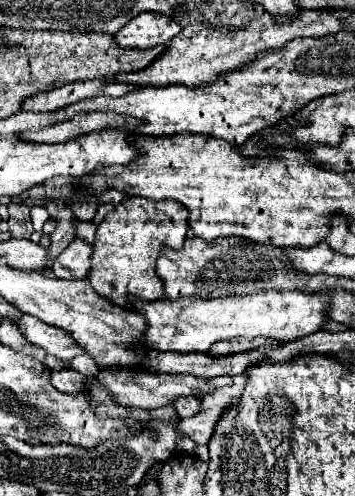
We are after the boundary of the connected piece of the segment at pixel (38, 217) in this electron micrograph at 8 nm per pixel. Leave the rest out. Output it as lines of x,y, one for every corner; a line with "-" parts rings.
30,207
30,215
32,215
34,231
42,231
42,225
50,219
50,215
48,215
48,211
44,207

